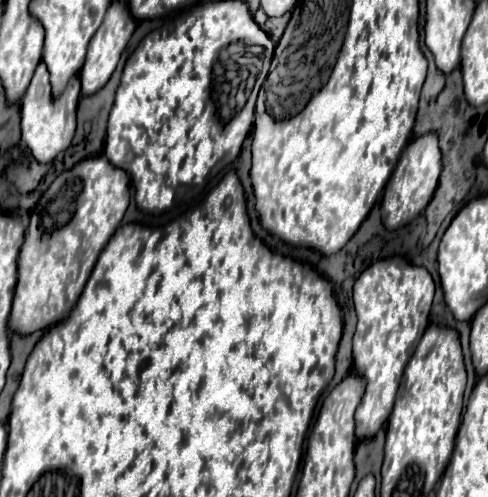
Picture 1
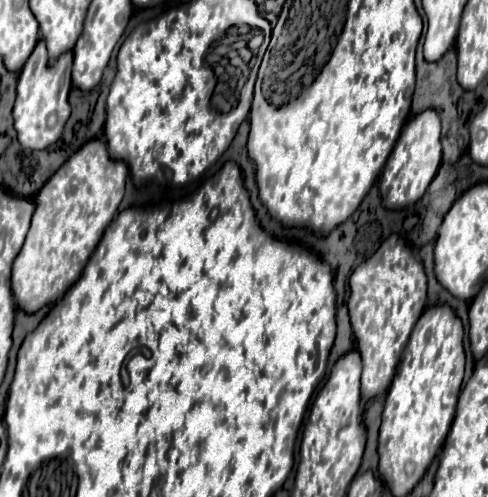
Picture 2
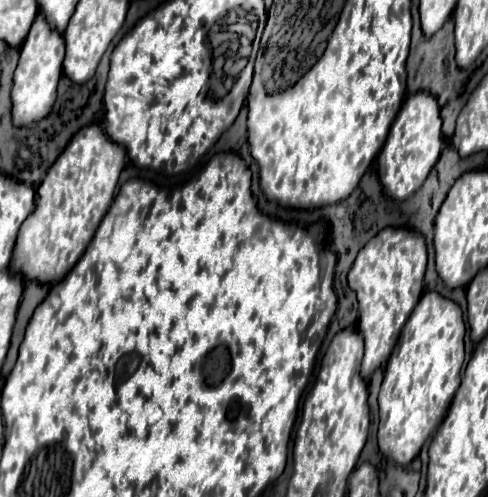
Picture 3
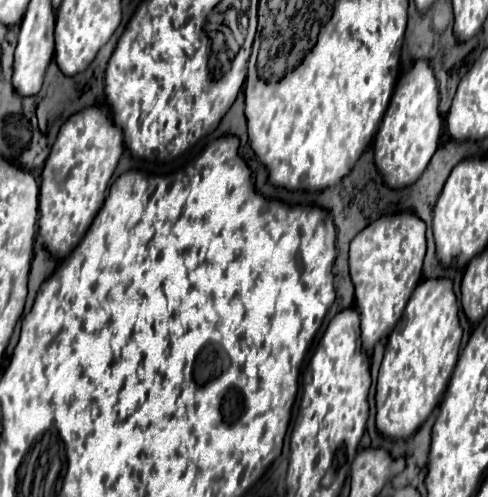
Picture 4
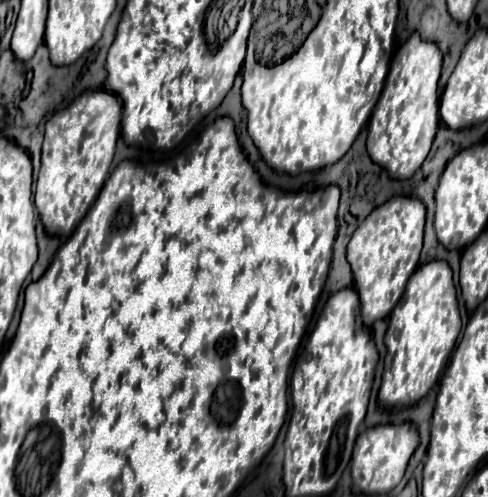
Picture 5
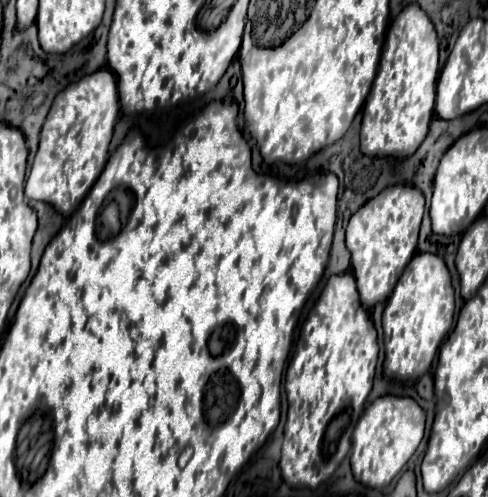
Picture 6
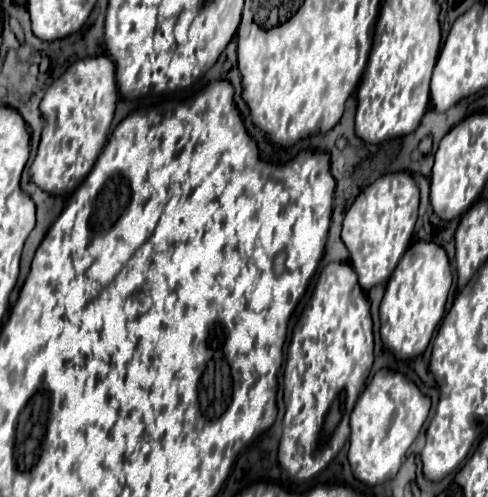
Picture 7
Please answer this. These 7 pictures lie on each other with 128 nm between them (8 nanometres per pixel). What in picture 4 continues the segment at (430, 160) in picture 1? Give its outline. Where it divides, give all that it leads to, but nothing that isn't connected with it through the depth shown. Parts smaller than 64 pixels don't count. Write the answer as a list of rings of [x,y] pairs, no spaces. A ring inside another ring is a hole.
[[[414,60],[412,68],[406,70],[396,82],[388,110],[374,138],[374,162],[390,188],[404,188],[416,182],[436,152],[442,134],[438,104],[438,84],[430,60]]]

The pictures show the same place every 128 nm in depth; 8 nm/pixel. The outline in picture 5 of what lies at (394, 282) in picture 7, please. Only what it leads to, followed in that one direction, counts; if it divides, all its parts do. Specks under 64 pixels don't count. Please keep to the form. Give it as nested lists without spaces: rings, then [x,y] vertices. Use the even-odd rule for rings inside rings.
[[[444,260],[422,264],[410,276],[402,298],[388,316],[386,348],[390,368],[382,374],[380,402],[384,406],[410,406],[416,404],[438,382],[460,334],[460,314],[452,270]]]

